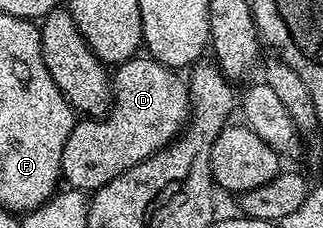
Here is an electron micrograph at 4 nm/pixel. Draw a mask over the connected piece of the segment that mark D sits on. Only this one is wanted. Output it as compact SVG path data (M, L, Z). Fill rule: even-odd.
M135 56L127 62L117 63L115 70L118 71L112 74L112 109L99 118L86 116L75 121L68 136L68 144L62 153L62 178L69 189L93 192L116 180L116 176L128 172L128 168L151 158L174 141L190 116L190 87L187 79L178 75L181 73L177 69L160 64L149 56Z

